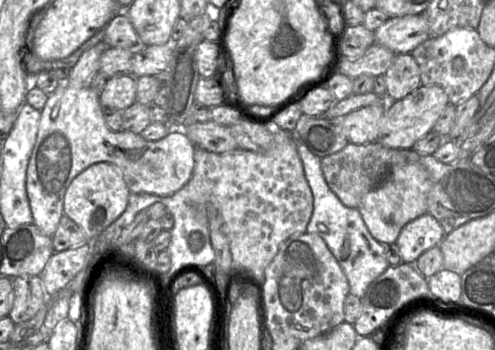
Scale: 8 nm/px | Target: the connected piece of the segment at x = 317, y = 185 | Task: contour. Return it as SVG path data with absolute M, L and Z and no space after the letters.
M296 138L297 150L304 174L313 194L313 212L306 232L318 234L327 244L344 272L349 293L363 298L369 285L390 265L385 256L385 245L369 232L358 208L345 206L328 186L321 168L321 158Z

